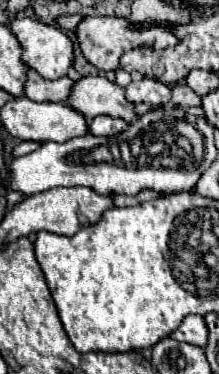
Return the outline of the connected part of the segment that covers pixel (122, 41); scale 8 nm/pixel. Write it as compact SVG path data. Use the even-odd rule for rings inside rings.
M83 17L75 29L83 57L101 71L115 71L119 67L119 57L133 47L147 45L155 49L165 49L177 43L175 35L161 25L155 25L151 29L145 29L141 25L137 29L129 29L129 23L131 23L129 19L119 19L119 17Z

